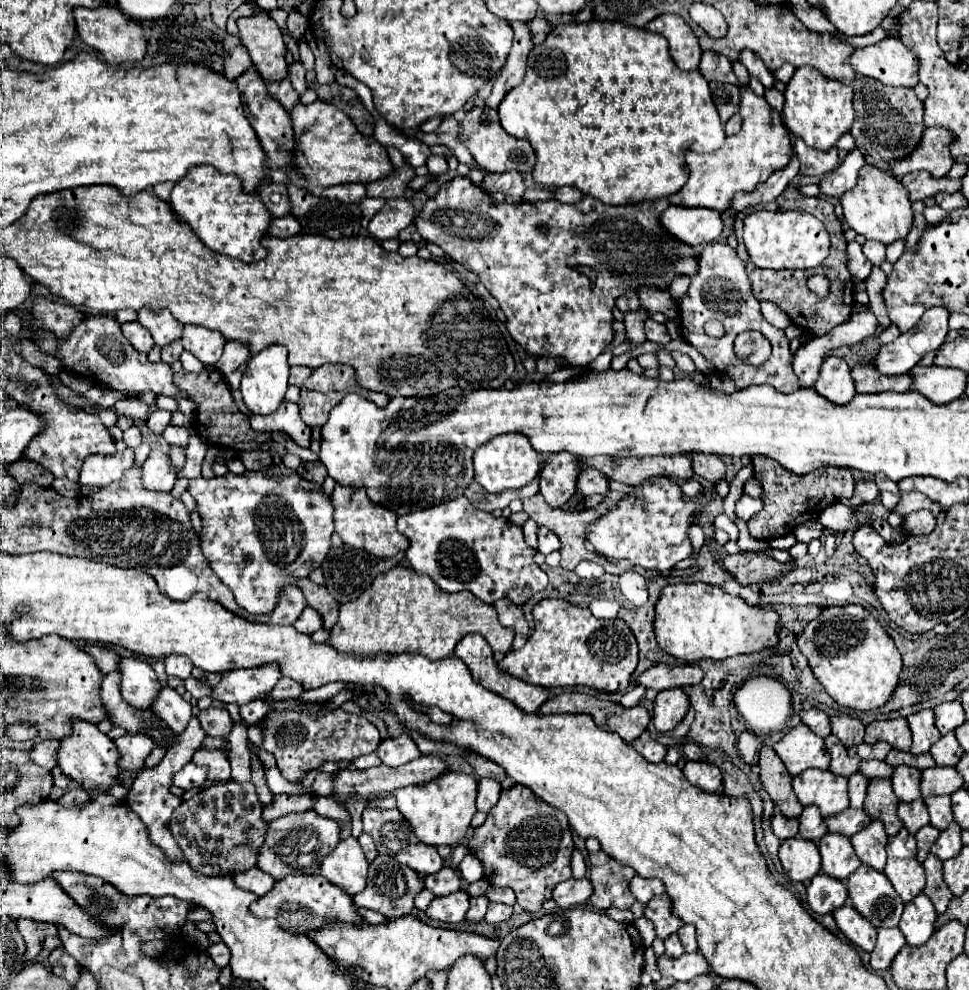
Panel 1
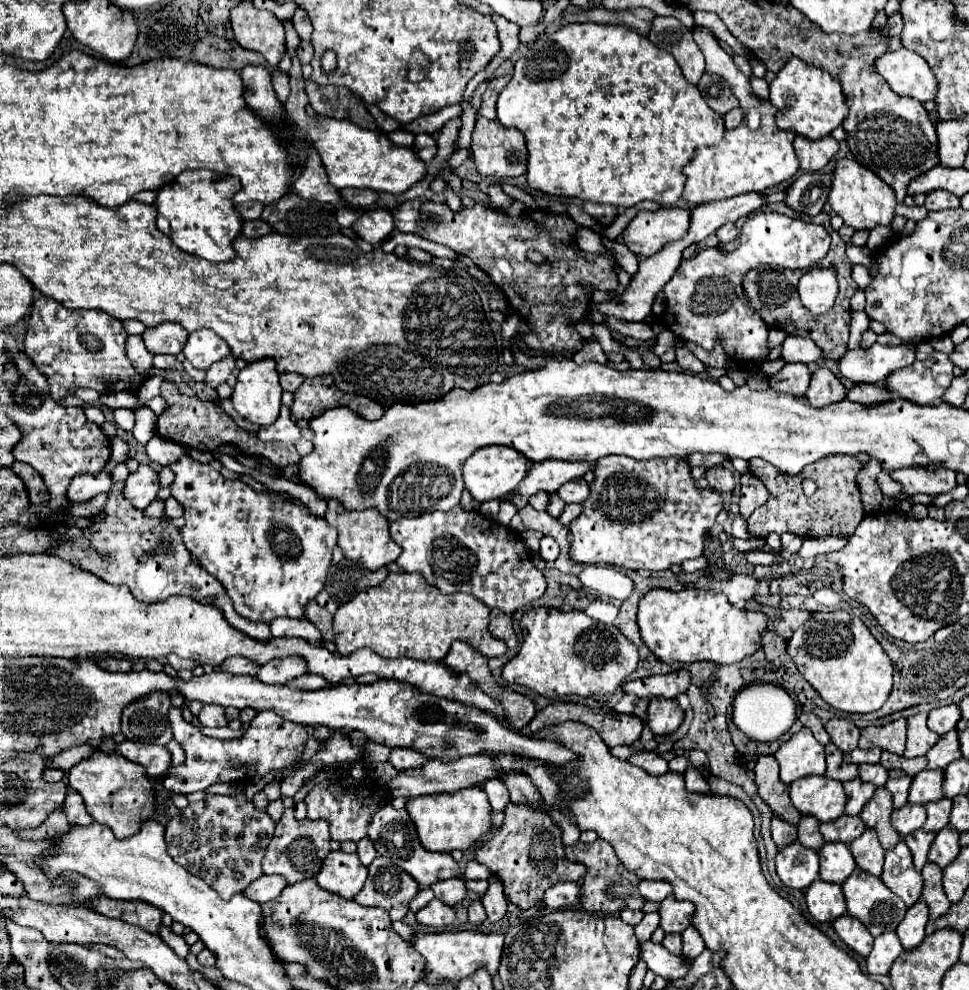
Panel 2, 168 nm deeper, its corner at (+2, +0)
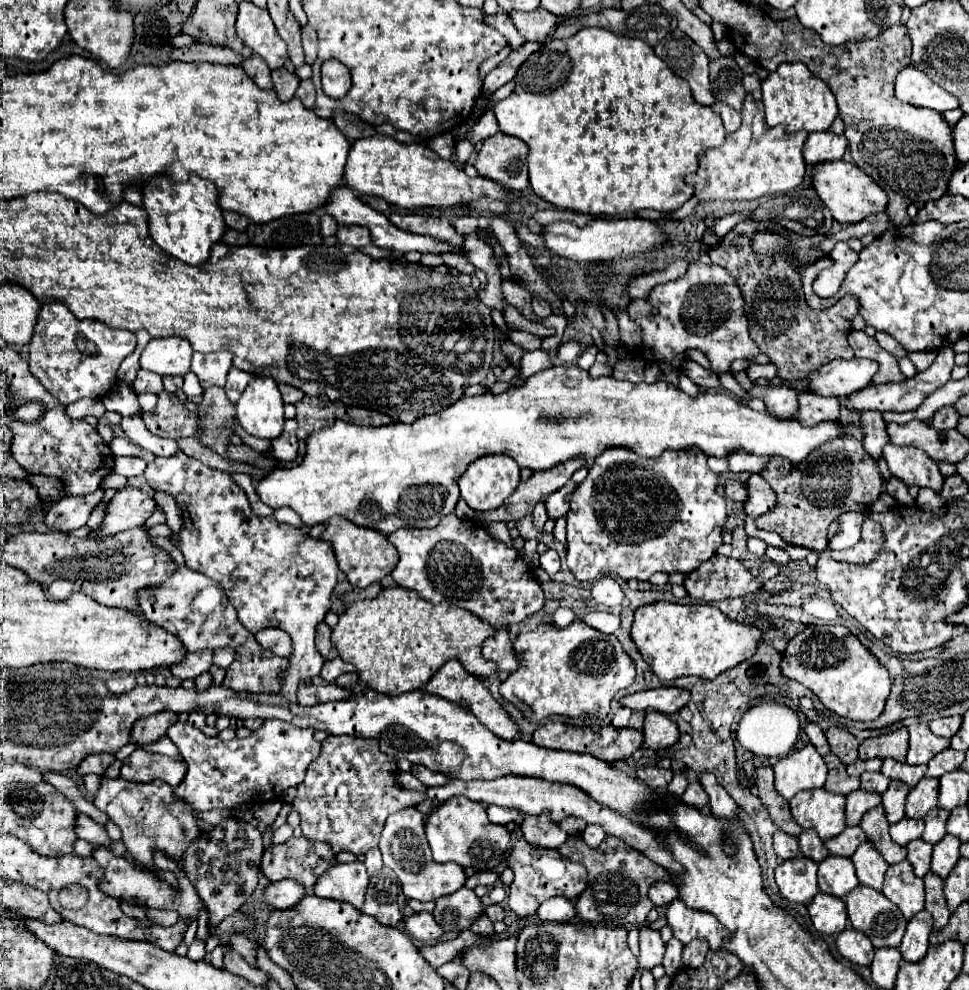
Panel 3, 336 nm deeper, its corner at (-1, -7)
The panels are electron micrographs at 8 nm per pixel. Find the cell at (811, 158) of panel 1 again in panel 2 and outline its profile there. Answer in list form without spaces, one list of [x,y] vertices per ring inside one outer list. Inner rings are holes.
[[[831,135],[823,137],[821,141],[805,141],[805,137],[795,137],[793,145],[803,173],[821,171],[839,151],[839,143]]]

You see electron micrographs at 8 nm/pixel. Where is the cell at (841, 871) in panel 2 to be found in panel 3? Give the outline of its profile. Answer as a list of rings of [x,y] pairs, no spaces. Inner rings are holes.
[[[828,856],[818,866],[818,886],[822,892],[844,898],[852,888],[858,886],[854,864],[850,858]]]

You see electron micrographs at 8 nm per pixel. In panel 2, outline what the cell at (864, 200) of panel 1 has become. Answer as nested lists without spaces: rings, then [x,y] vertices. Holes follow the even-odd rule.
[[[839,159],[833,169],[829,205],[845,221],[845,225],[869,231],[875,225],[891,225],[897,201],[893,189],[889,189],[889,185],[885,185],[873,171],[865,169],[853,159]]]

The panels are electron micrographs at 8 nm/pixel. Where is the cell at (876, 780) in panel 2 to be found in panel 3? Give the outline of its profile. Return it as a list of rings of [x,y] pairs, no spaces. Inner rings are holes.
[[[864,772],[862,776],[860,776],[860,780],[862,780],[862,790],[874,790],[874,792],[884,792],[886,788],[888,788],[888,784],[890,784],[890,780],[882,774],[882,772]]]

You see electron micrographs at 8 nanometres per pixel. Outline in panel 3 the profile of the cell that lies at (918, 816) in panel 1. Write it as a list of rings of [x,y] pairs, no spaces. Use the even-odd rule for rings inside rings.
[[[904,818],[896,824],[890,824],[890,836],[894,842],[898,842],[900,846],[906,846],[908,842],[920,838],[924,832],[924,820],[912,820],[912,818]]]

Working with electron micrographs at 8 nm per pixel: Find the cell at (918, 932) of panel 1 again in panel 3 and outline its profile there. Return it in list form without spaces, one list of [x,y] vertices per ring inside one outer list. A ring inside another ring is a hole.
[[[928,910],[918,912],[906,928],[906,934],[900,944],[900,952],[906,962],[918,962],[928,950],[928,936],[932,932],[932,916]]]

